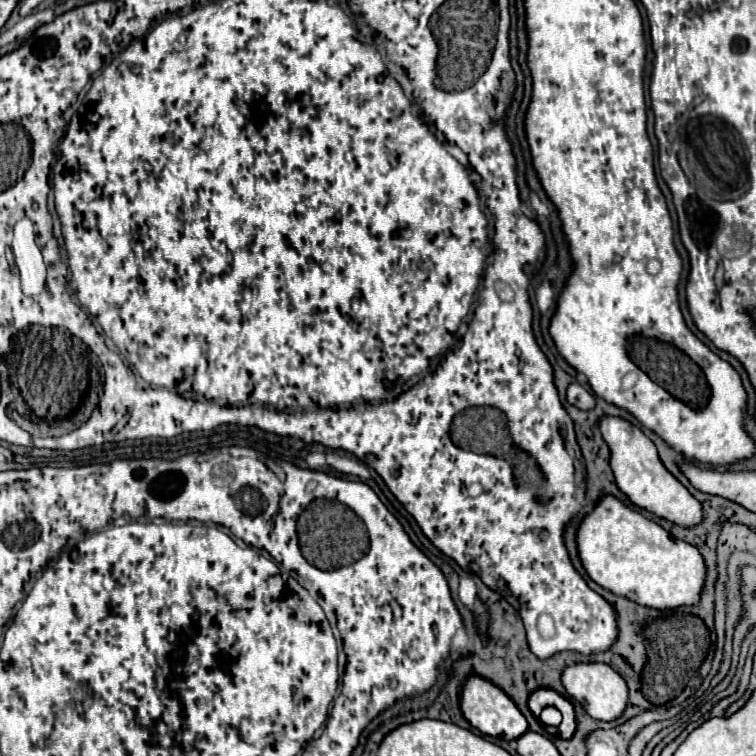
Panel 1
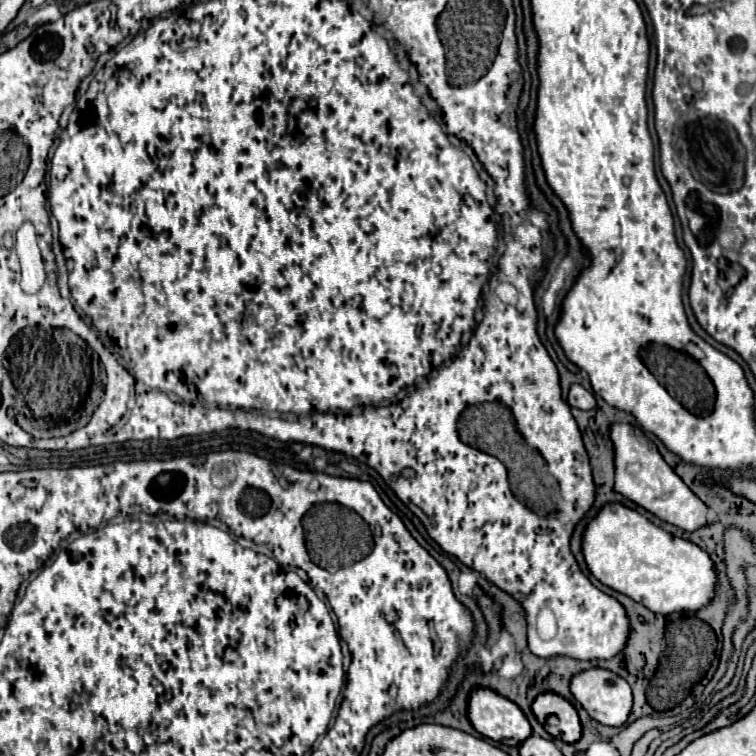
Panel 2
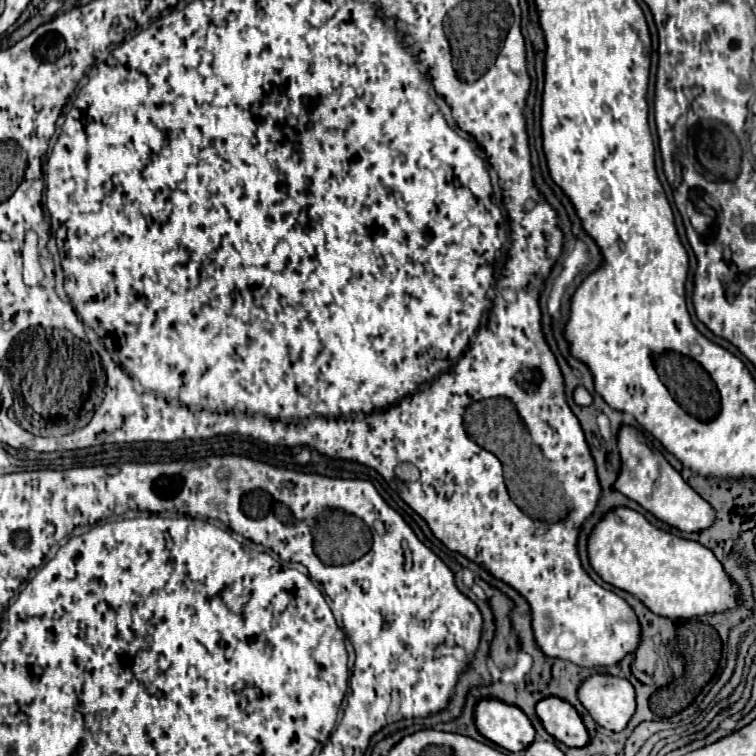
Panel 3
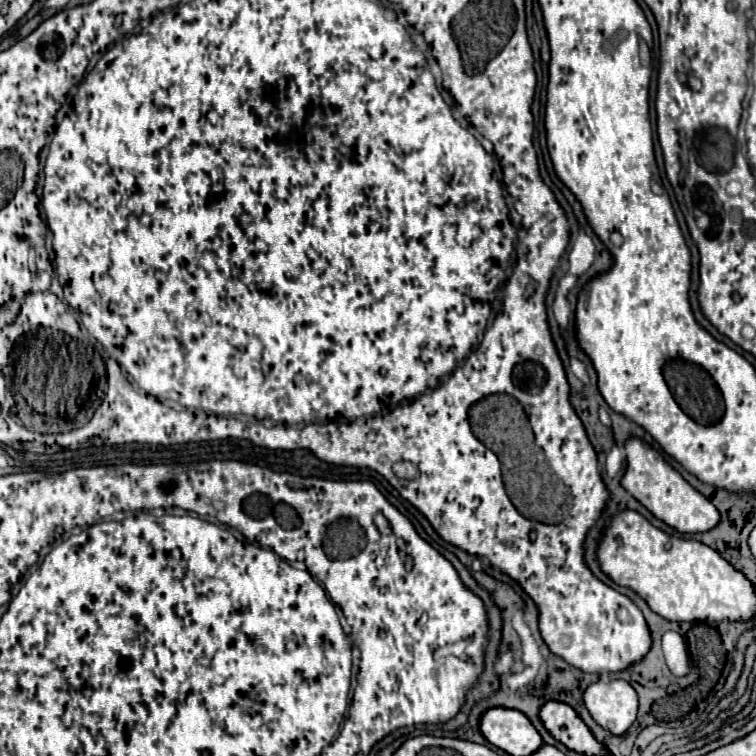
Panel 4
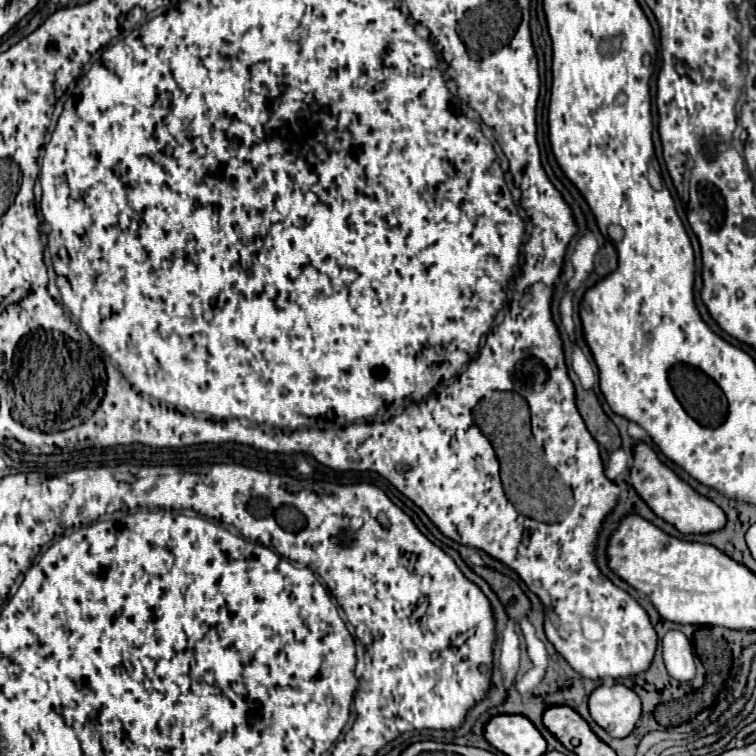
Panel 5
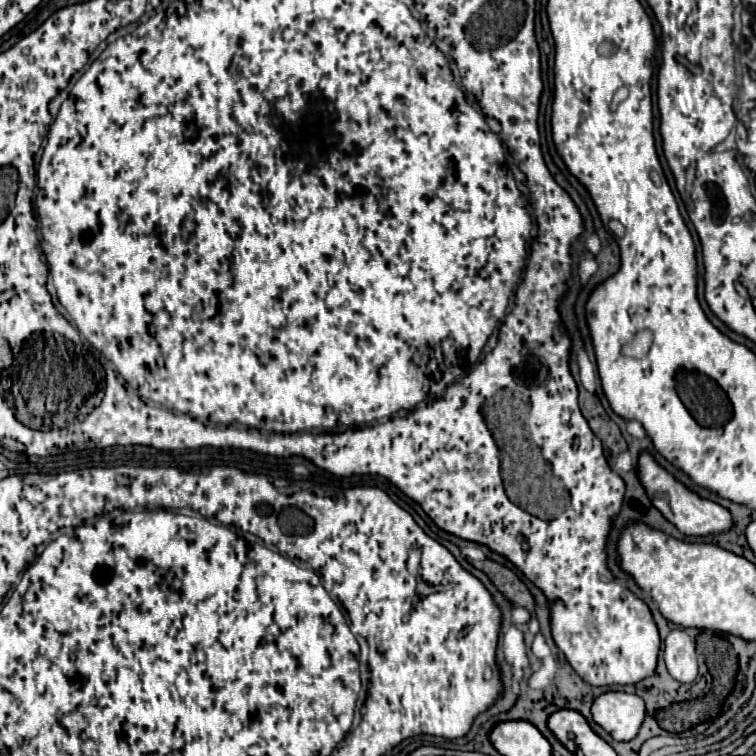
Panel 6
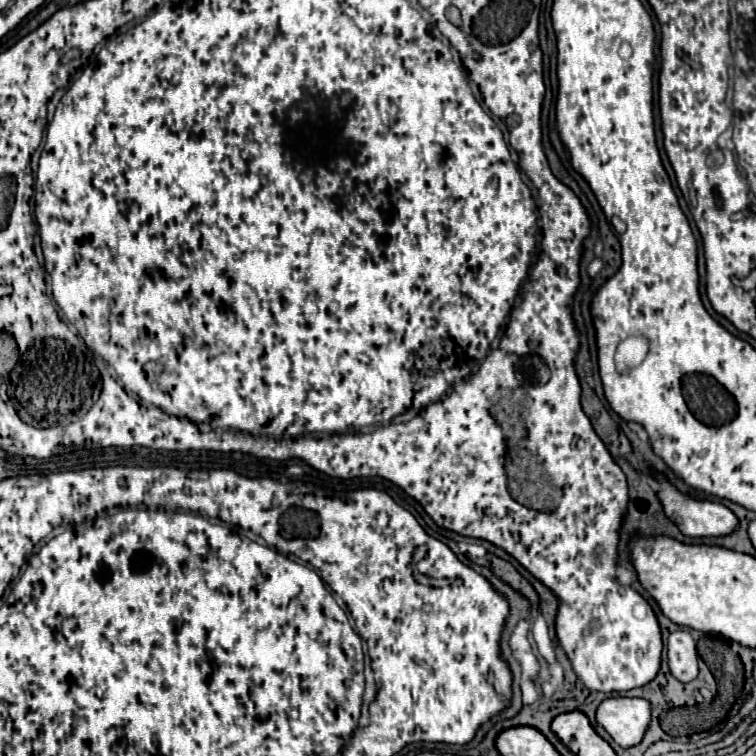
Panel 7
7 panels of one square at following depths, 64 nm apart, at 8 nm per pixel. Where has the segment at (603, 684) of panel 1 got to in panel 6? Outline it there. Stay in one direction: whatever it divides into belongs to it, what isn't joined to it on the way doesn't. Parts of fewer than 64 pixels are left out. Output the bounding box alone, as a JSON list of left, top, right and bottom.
[592,692,644,742]

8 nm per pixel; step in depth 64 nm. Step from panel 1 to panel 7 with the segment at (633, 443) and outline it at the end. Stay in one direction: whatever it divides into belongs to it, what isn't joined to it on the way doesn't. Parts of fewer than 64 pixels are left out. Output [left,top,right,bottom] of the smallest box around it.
[656,476,738,538]

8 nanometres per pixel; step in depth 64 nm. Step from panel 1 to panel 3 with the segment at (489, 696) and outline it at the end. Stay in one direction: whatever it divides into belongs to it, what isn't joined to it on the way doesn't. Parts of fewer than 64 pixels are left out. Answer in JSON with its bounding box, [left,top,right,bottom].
[476,700,536,752]

